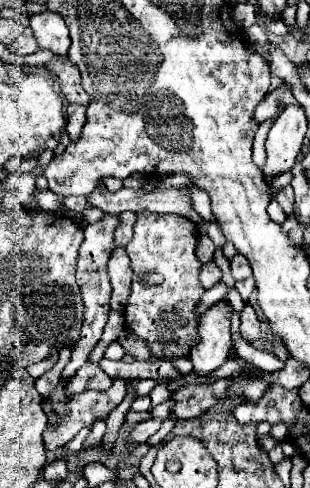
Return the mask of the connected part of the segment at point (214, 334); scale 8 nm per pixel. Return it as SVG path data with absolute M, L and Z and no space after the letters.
M218 302L204 312L198 328L200 344L196 344L188 354L196 374L214 372L230 356L232 350L230 318L232 318L232 306L228 302Z

